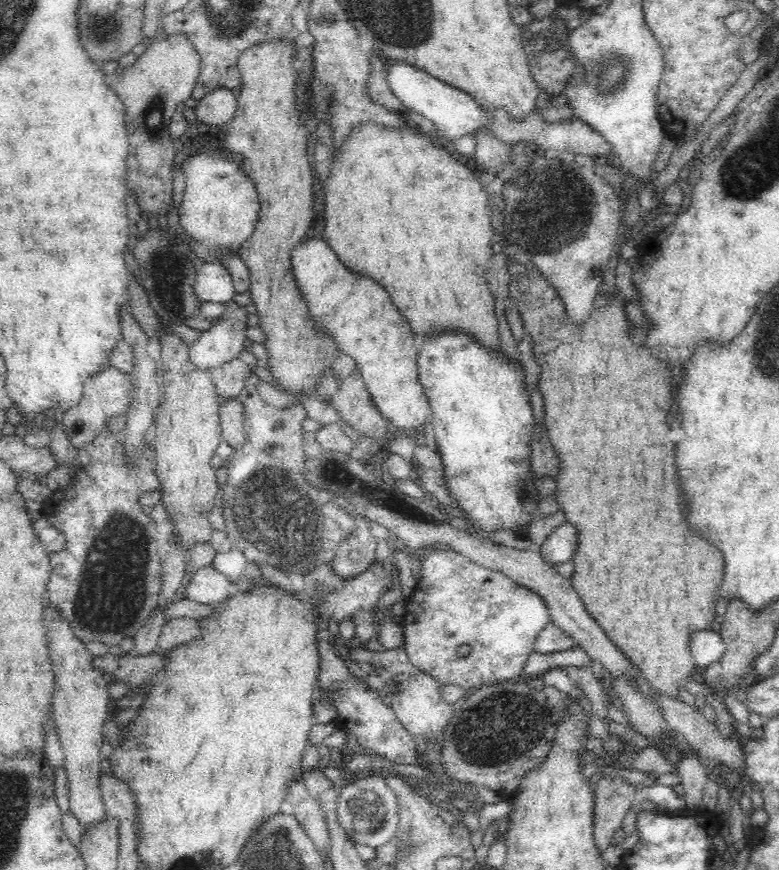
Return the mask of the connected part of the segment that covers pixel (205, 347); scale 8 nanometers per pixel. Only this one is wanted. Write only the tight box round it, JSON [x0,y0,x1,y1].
[189,300,248,373]

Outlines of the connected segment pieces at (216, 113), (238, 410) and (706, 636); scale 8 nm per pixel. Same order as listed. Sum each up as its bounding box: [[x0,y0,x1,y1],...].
[[195,86,237,126],[219,399,245,451],[689,629,726,670]]

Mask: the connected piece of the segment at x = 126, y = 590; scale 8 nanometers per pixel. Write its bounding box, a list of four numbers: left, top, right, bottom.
[46,426,162,646]

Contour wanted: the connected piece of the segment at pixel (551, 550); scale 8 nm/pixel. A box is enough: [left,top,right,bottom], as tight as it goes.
[541,524,578,565]

